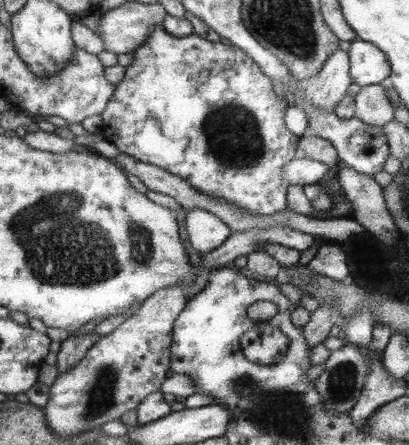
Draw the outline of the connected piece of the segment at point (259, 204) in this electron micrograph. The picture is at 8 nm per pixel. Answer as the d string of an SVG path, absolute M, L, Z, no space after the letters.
M162 25L155 26L149 39L134 51L134 60L131 65L125 67L124 78L116 85L111 101L103 110L103 126L105 139L115 145L119 151L135 157L143 163L149 163L169 171L169 173L185 179L195 190L213 198L221 198L230 201L233 205L241 207L241 210L255 214L255 216L274 215L283 212L287 207L288 183L283 177L283 168L296 156L296 148L300 136L287 129L284 117L288 105L275 94L272 79L263 73L263 70L243 50L227 43L226 41L213 42L197 34L187 37L173 37L169 35Z

